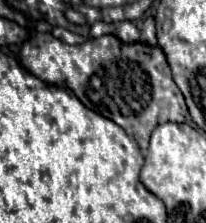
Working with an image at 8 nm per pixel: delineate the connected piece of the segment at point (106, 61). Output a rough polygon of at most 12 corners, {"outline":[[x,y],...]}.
{"outline":[[32,31],[20,61],[118,123],[144,155],[184,123],[160,47]]}

